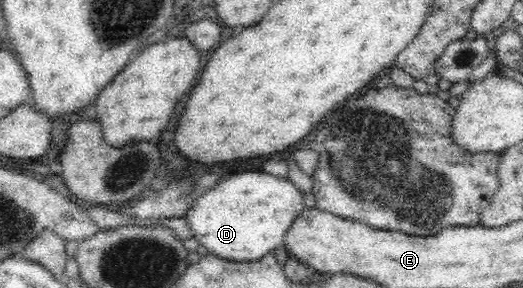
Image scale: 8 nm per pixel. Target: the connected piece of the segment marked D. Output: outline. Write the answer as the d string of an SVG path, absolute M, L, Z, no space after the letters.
M245 171L233 177L221 179L206 193L196 196L190 208L184 213L190 232L199 246L203 245L208 253L231 261L257 261L275 248L283 247L283 238L291 222L299 215L303 207L301 193L287 177L273 176L261 171Z

